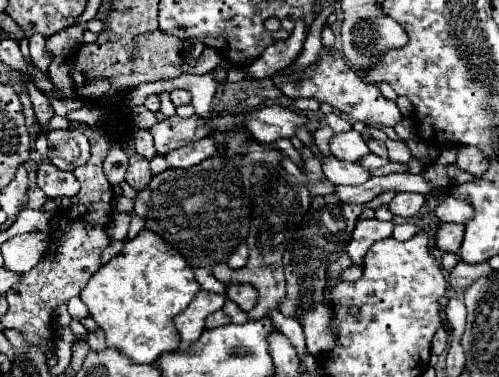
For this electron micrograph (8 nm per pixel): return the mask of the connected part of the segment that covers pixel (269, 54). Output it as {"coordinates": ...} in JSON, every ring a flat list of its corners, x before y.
{"coordinates":[[296,22,294,34,286,40,286,42,276,42,272,46,268,46,260,58,256,58,252,62,252,66,248,66,248,74,246,78,252,80,264,80,274,76,278,70,290,66,290,62,294,62,294,58,300,54,302,44,306,38,306,30,304,30,304,22]]}

